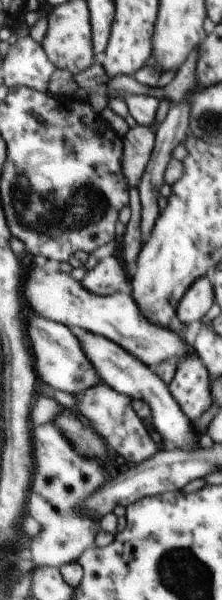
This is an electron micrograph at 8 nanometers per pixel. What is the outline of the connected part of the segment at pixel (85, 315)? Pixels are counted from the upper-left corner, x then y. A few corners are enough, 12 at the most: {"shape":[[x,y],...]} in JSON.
{"shape":[[32,255],[24,297],[49,320],[108,338],[145,366],[194,352],[131,295],[97,296]]}

